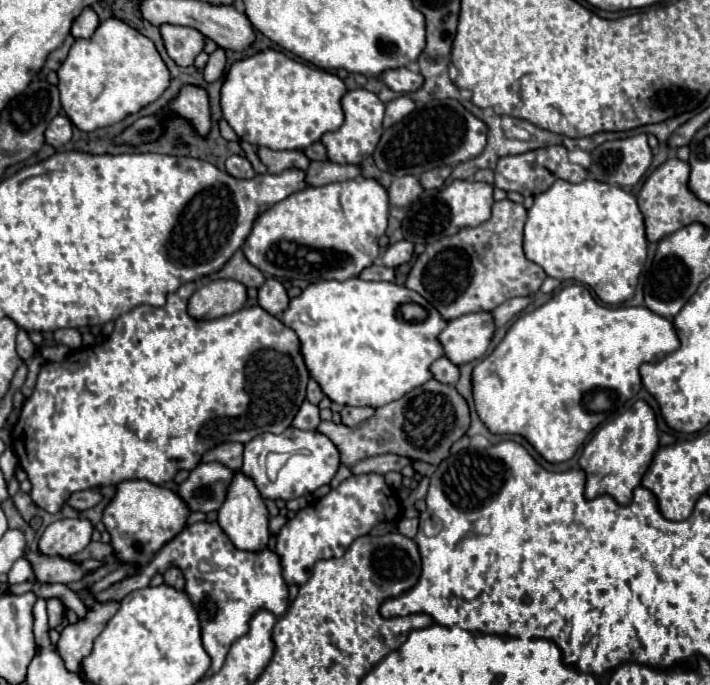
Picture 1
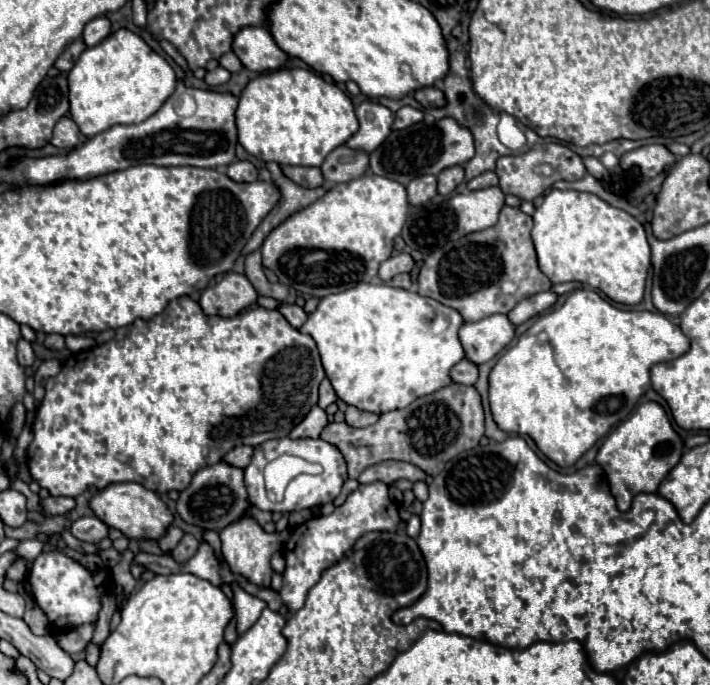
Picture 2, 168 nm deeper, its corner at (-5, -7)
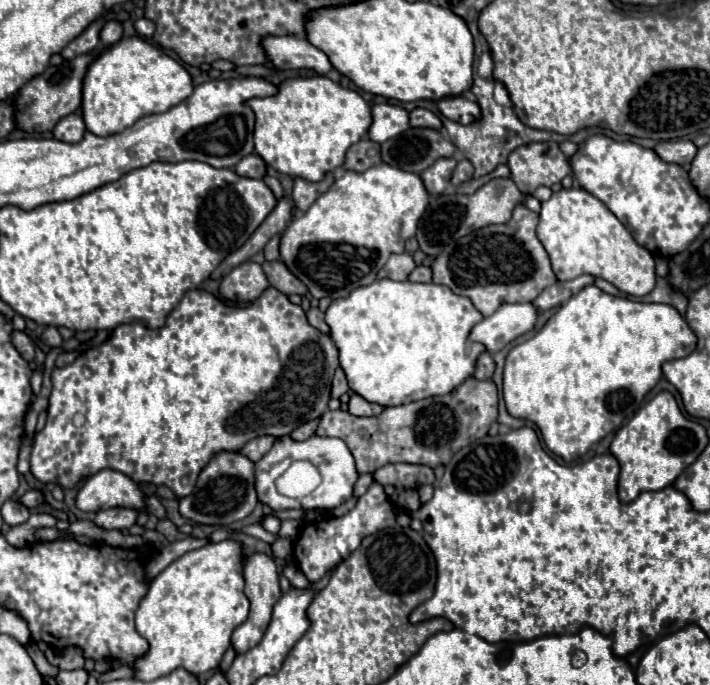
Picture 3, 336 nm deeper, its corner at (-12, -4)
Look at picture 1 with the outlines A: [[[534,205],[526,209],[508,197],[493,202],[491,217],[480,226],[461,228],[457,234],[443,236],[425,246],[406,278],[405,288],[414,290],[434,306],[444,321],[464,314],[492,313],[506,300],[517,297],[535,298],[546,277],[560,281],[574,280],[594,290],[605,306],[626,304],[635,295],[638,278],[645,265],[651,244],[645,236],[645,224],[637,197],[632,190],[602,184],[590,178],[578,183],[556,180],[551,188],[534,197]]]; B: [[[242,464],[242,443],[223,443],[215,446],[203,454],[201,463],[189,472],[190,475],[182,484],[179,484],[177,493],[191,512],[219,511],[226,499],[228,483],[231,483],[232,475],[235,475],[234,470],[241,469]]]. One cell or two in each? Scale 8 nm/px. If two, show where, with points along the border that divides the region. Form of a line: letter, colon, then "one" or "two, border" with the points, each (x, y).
A: two, border (527, 210), (522, 229), (523, 253), (547, 275)
B: two, border (201, 463), (217, 461), (233, 471)

